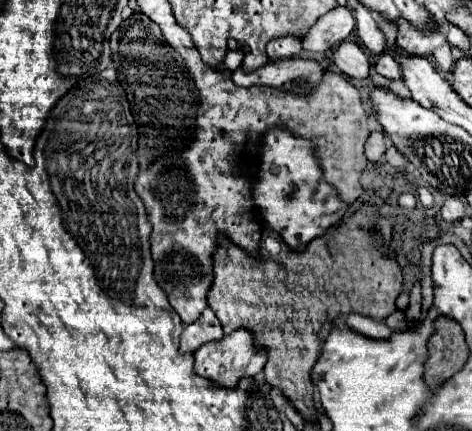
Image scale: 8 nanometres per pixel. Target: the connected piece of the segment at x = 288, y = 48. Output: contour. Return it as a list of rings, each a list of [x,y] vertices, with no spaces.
[[[282,35],[282,37],[268,41],[266,51],[268,51],[270,59],[296,57],[302,53],[302,39],[298,35]]]

